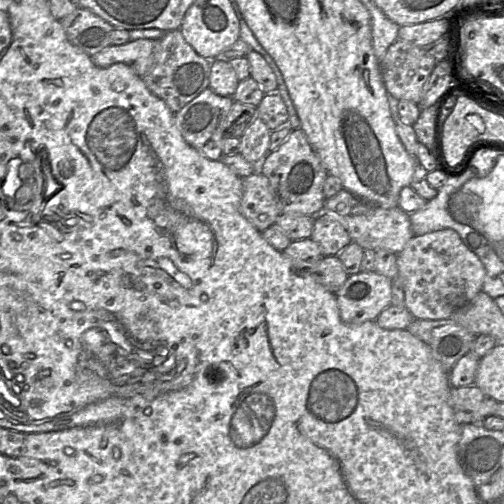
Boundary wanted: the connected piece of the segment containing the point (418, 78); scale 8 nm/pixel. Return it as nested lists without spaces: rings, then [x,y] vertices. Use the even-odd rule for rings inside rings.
[[[397,39],[379,59],[384,86],[391,96],[419,104],[425,83],[438,62],[423,47]]]

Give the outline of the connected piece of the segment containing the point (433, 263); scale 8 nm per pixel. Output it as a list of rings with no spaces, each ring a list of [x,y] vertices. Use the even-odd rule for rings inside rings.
[[[453,229],[413,236],[397,254],[398,275],[404,282],[405,307],[414,319],[442,320],[469,303],[483,288],[486,269]]]

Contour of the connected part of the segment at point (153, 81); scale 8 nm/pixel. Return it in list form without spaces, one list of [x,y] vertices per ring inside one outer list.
[[[179,29],[173,30],[153,40],[152,65],[141,79],[153,95],[163,100],[173,113],[177,113],[208,88],[210,64],[185,41]]]

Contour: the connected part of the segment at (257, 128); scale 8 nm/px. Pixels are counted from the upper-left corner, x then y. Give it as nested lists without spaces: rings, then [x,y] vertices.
[[[256,117],[240,137],[239,153],[254,165],[259,165],[267,155],[271,131]]]

